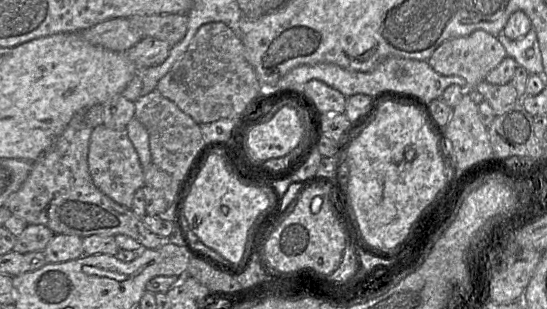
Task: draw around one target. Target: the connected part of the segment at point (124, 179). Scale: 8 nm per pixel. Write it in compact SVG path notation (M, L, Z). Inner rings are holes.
M103 124L93 129L87 161L96 188L116 203L131 208L135 192L145 186L145 177L144 169L126 129L113 130Z

